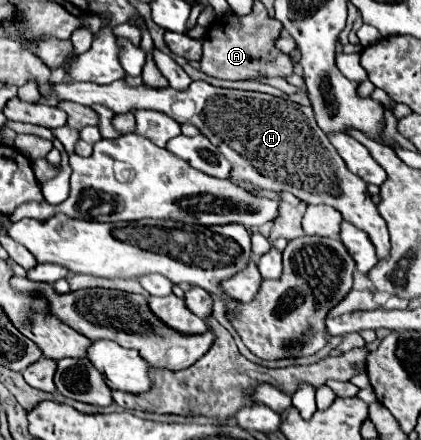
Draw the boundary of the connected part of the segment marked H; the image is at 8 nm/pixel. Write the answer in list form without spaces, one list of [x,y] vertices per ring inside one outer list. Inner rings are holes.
[[[116,80],[108,86],[98,86],[92,82],[60,82],[46,98],[42,96],[36,104],[56,106],[60,102],[76,102],[84,106],[102,104],[116,114],[130,112],[132,108],[146,108],[164,112],[178,124],[194,124],[232,162],[234,180],[248,180],[268,192],[286,190],[306,204],[332,206],[342,214],[344,220],[352,222],[370,236],[378,258],[386,258],[390,252],[386,222],[372,202],[366,182],[350,174],[328,136],[318,128],[312,106],[300,106],[296,102],[260,92],[214,88],[200,80],[192,82],[188,90],[182,92],[174,88],[132,88],[124,80]]]

